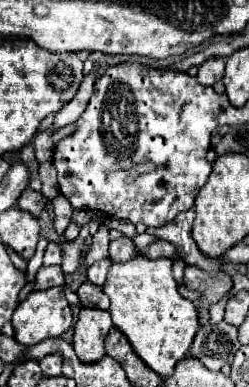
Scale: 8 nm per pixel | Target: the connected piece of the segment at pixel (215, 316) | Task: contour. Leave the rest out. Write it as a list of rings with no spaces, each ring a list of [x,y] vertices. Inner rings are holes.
[[[230,291],[210,309],[210,323],[220,323],[224,318],[224,311],[228,300],[230,299]]]

